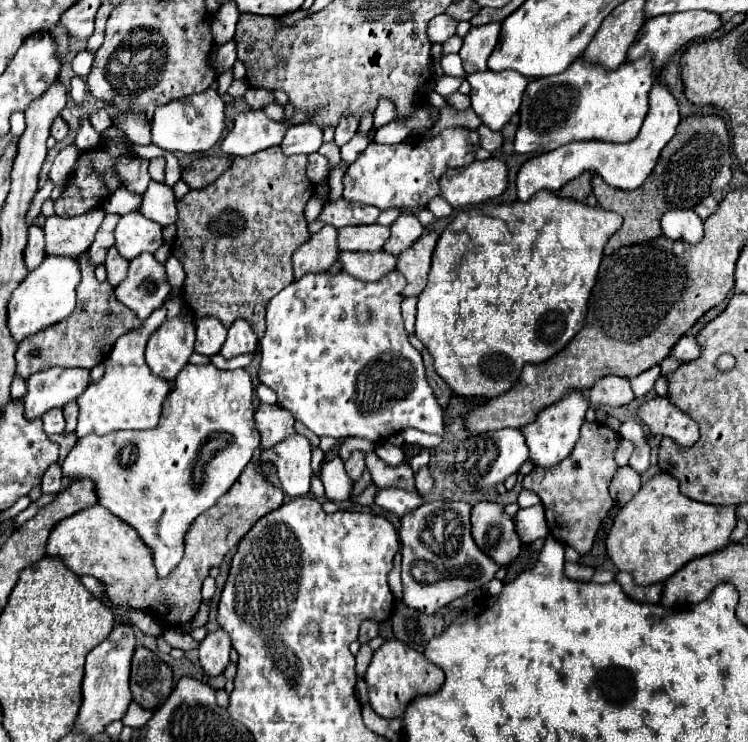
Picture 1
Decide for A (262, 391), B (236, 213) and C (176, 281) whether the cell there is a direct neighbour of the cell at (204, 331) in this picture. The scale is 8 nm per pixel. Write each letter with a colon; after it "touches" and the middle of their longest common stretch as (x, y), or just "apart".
A: apart
B: touches (214, 318)
C: apart

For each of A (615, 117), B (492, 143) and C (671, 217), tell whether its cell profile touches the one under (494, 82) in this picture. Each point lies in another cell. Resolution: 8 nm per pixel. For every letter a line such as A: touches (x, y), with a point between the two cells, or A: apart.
A: touches (522, 97)
B: touches (490, 127)
C: apart

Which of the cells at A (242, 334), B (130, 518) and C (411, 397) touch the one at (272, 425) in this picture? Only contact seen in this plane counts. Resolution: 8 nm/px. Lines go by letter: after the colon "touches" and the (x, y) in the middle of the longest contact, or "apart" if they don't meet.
A: apart
B: touches (256, 429)
C: touches (287, 411)

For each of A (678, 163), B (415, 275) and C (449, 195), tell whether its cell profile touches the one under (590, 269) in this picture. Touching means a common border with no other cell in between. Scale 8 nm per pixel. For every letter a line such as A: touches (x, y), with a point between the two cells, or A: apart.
A: touches (619, 226)
B: touches (429, 267)
C: touches (468, 207)

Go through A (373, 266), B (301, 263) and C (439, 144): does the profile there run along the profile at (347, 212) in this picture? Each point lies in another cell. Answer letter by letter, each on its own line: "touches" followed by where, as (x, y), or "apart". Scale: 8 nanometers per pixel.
A: apart
B: touches (323, 225)
C: touches (362, 203)

